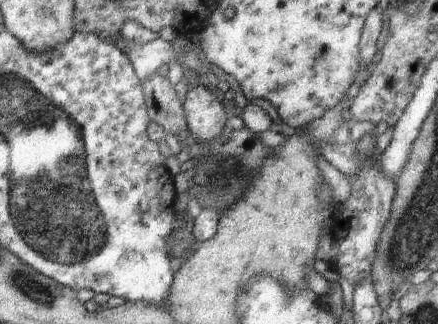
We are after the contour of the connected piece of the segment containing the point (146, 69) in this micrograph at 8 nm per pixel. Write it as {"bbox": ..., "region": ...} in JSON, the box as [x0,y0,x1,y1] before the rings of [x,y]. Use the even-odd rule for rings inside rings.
{"bbox":[113,32,183,81],"region":[[[117,32],[113,44],[131,61],[140,81],[149,80],[149,76],[169,62],[179,63],[179,58],[183,54],[175,52],[171,41],[160,37],[145,44],[135,44],[135,42],[125,42],[121,32]]]}

